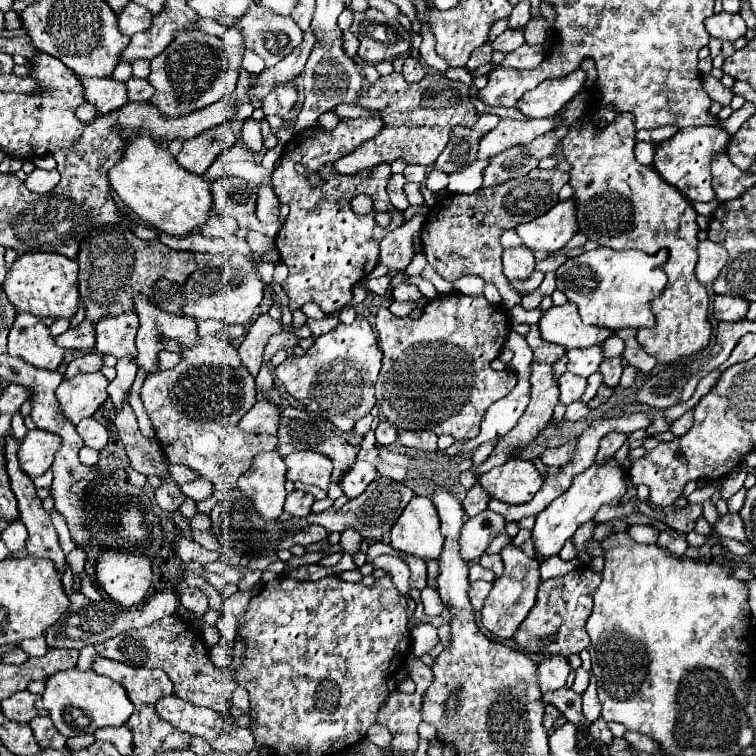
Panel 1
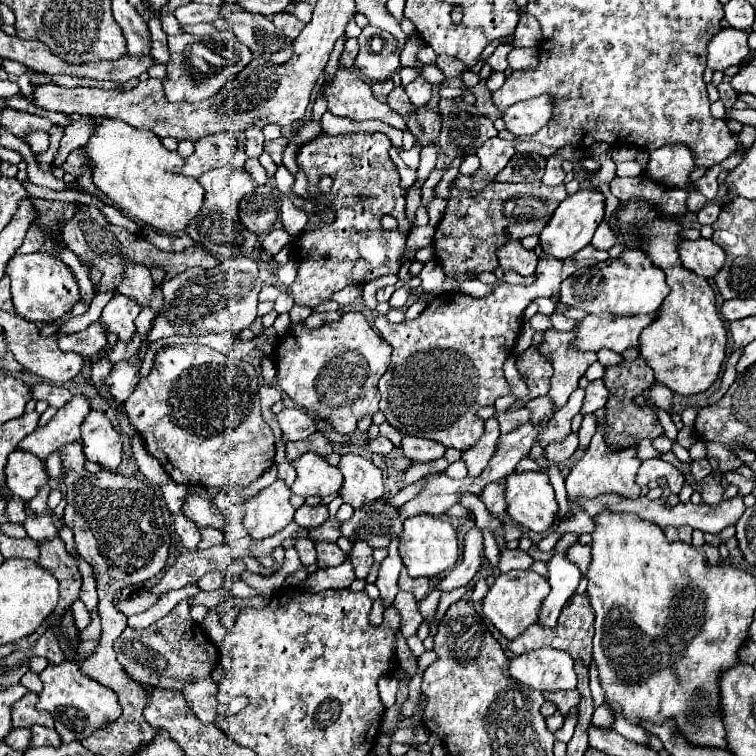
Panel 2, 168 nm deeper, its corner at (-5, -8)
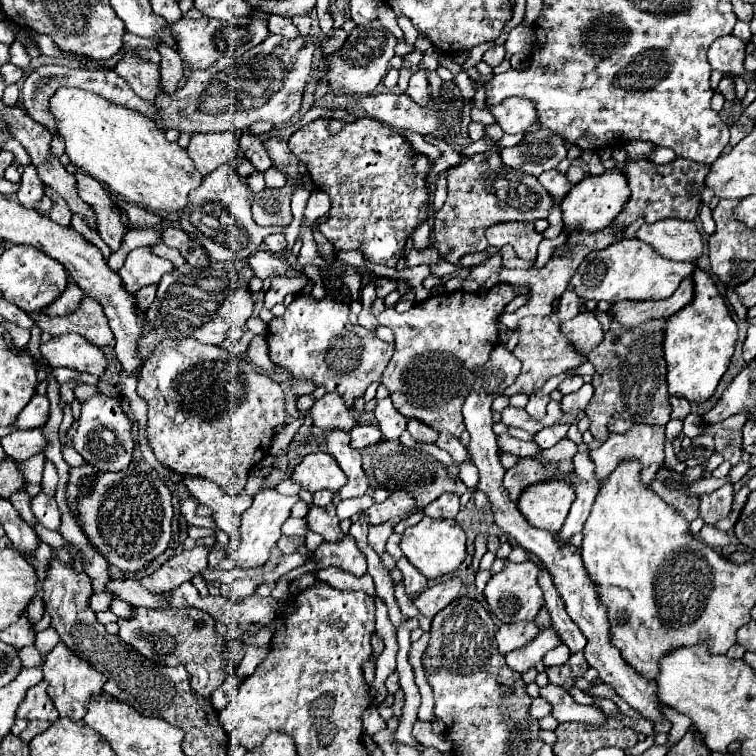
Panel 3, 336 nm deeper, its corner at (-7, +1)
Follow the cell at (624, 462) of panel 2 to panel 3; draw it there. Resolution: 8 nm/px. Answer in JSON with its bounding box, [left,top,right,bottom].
[590,424,666,484]

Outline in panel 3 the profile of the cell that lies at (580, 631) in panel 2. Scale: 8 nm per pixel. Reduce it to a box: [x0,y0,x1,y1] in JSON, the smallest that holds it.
[496,621,539,654]

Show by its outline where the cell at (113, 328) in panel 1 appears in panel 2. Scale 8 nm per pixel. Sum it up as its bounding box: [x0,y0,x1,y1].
[100,293,140,343]

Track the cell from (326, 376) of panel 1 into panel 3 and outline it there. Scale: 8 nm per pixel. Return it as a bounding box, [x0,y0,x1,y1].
[266,294,394,406]

